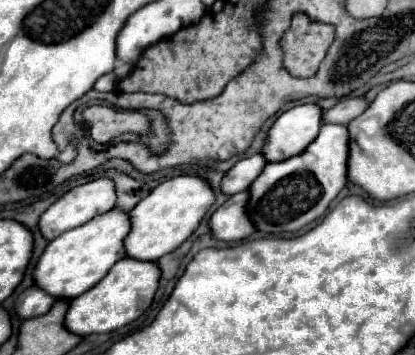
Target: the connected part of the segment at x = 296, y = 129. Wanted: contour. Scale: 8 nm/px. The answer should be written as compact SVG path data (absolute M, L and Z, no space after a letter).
M300 104L286 110L270 128L264 156L278 162L302 152L318 134L324 110L318 104Z

